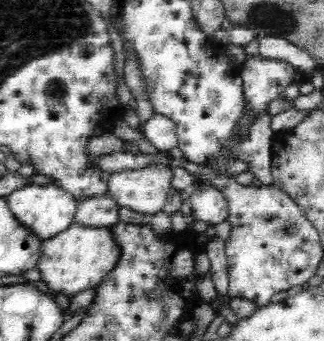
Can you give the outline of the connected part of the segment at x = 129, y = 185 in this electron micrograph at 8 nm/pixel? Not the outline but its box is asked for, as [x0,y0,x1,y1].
[107,165,173,216]

